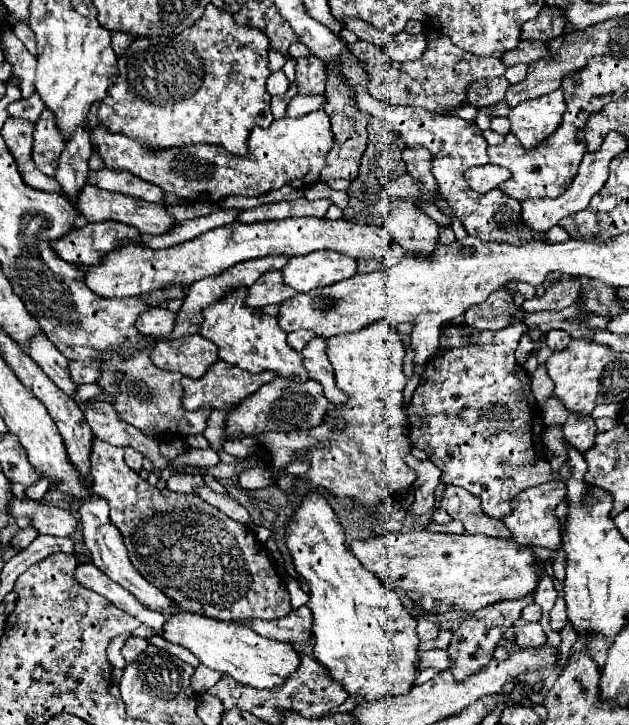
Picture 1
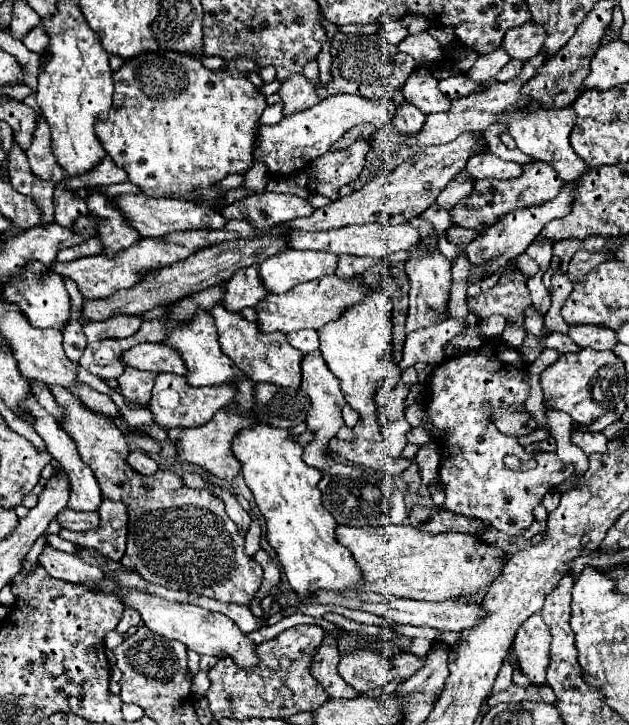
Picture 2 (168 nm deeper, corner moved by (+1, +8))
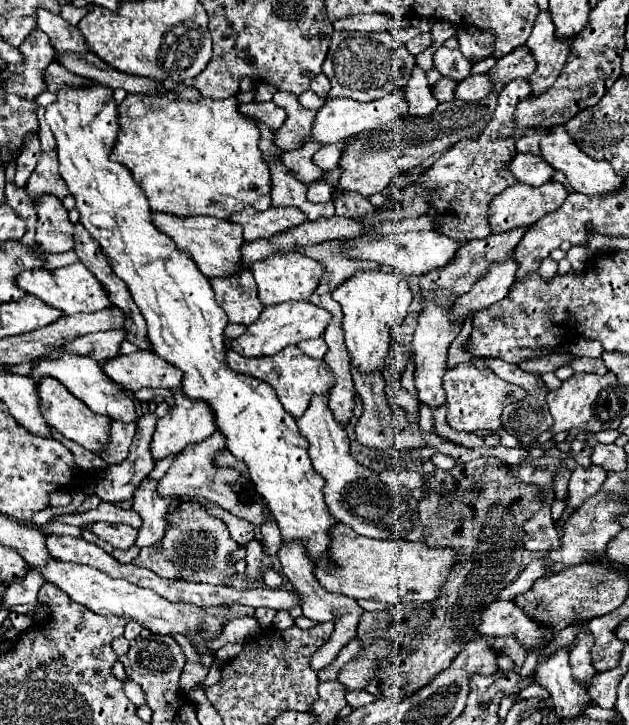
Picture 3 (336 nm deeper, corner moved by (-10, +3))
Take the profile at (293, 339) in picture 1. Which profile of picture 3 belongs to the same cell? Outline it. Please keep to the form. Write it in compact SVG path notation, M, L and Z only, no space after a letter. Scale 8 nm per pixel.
M312 338L312 340L304 340L298 344L298 348L302 352L306 352L310 358L322 358L326 354L326 342L320 340L320 338Z

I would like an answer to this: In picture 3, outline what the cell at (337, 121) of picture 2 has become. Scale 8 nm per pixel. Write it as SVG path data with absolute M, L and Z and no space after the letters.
M396 88L396 92L390 92L388 96L380 98L380 100L374 100L374 102L354 102L354 100L348 100L348 98L334 98L334 100L328 100L316 114L316 120L314 120L314 126L312 126L312 136L308 140L318 140L322 144L332 144L332 142L340 142L348 136L354 136L362 130L374 130L374 128L380 128L388 122L392 122L394 118L398 116L406 116L408 112L408 102L406 102L406 96L404 96L404 90L402 88Z

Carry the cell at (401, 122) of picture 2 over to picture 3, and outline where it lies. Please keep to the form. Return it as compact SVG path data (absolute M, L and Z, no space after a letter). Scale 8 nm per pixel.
M418 66L412 68L410 80L404 90L406 90L408 104L410 104L410 116L428 116L432 110L436 110L438 100L432 96L430 82L422 68Z

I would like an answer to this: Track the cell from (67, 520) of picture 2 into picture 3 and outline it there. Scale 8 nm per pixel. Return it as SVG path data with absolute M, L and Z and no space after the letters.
M92 522L90 530L100 536L102 540L110 542L118 550L128 550L136 546L138 532L126 524L110 524L110 522Z

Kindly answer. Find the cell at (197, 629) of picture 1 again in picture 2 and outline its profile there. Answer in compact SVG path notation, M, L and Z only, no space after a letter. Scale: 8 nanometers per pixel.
M109 577L101 585L93 585L91 589L119 595L125 605L131 605L133 609L137 609L141 613L141 619L145 621L145 625L153 633L157 633L157 635L161 635L165 639L181 641L187 649L191 649L191 651L195 651L199 655L213 655L213 657L219 657L219 659L229 657L229 659L233 659L233 663L237 667L241 667L245 671L251 671L253 667L257 667L261 663L261 659L255 653L257 643L253 639L249 639L247 633L243 633L235 625L235 621L229 619L223 613L213 613L213 611L189 605L189 603L165 601L165 599L161 599L157 595L147 595L147 593L141 593L141 591L123 591Z

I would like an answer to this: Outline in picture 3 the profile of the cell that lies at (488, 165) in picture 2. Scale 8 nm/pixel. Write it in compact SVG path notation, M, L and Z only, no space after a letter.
M516 154L514 160L510 162L508 170L524 184L530 186L542 186L552 180L554 168L542 160L542 156L532 156L532 154Z

